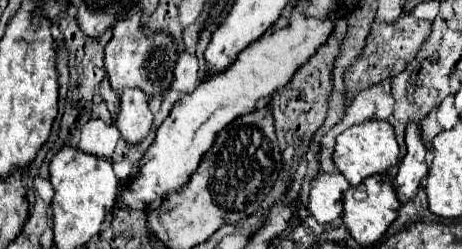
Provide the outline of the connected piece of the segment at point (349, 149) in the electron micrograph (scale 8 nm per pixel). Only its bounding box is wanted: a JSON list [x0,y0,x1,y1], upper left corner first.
[332,120,400,186]

